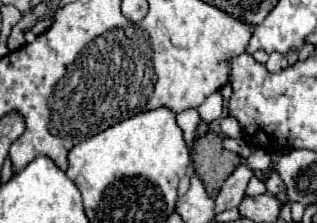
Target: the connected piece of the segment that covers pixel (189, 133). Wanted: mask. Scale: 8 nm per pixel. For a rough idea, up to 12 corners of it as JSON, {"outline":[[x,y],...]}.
{"outline":[[197,109],[177,115],[177,123],[185,133],[185,141],[191,143],[195,127],[199,123]]}

